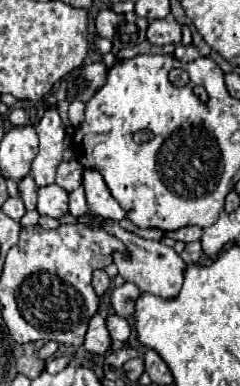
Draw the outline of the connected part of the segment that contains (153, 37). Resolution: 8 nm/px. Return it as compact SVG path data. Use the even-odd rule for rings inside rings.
M159 19L153 21L147 29L147 41L151 45L167 45L181 41L181 25L175 19Z

